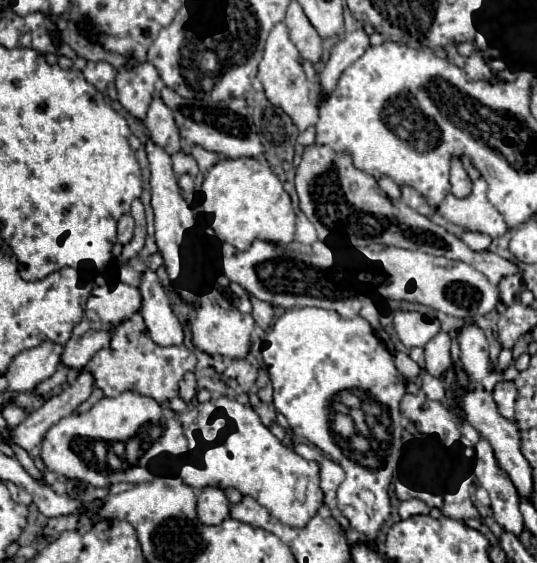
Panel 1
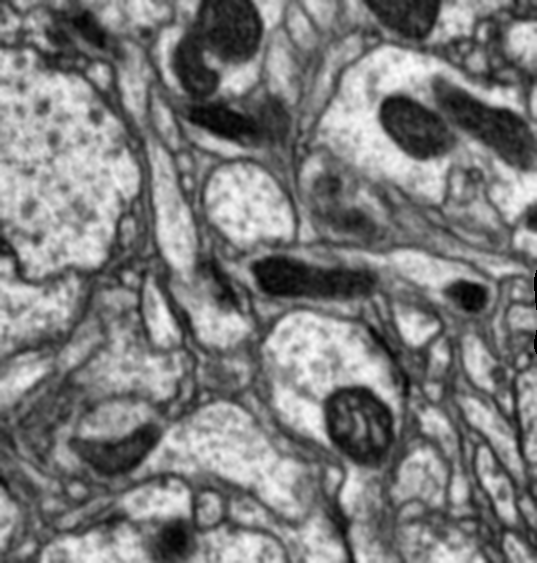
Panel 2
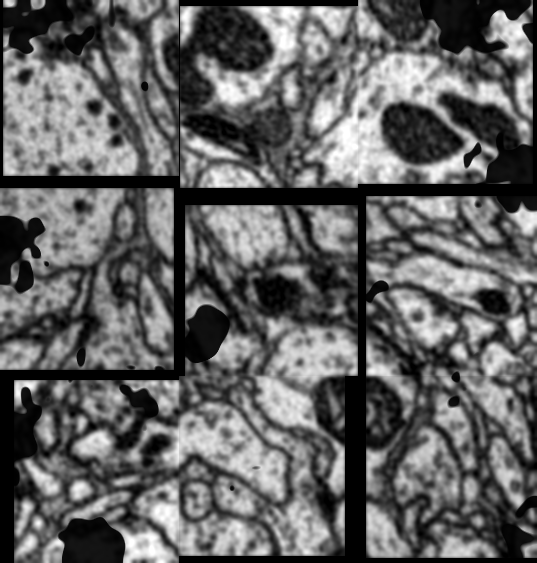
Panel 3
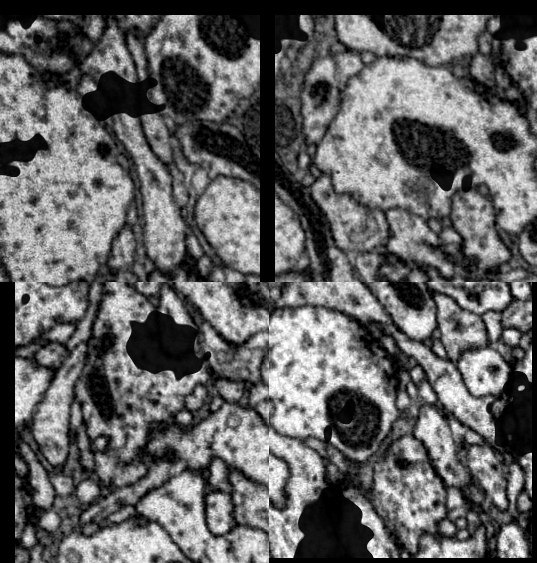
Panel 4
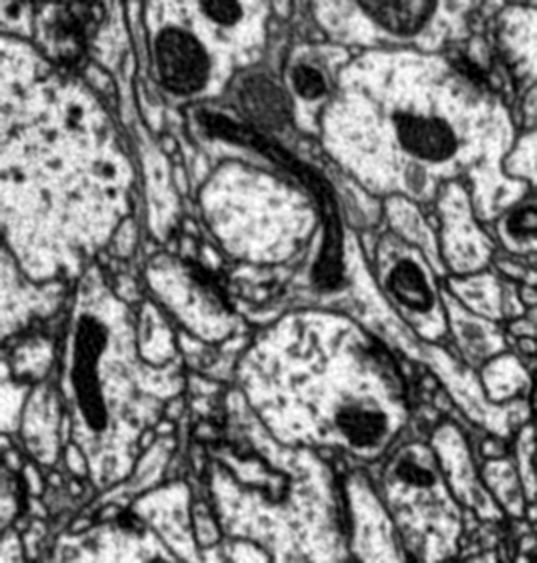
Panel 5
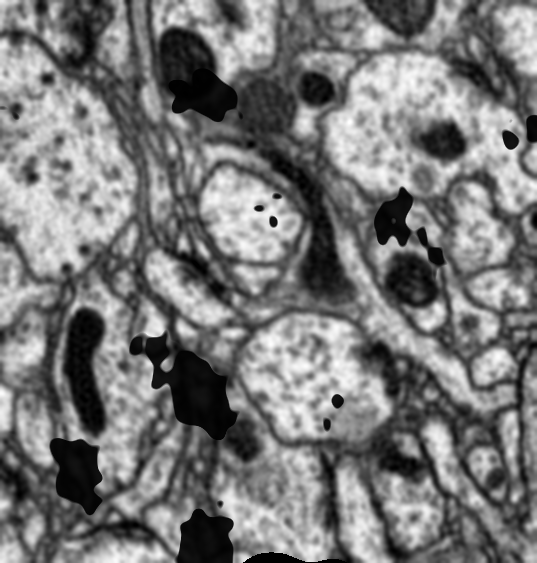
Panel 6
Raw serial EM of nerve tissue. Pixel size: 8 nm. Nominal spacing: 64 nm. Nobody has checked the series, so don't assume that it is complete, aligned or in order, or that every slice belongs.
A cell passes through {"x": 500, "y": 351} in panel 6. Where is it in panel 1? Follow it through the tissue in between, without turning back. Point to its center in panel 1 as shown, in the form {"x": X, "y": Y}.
{"x": 474, "y": 344}

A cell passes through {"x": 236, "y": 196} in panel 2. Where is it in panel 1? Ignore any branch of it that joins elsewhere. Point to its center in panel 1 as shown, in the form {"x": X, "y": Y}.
{"x": 242, "y": 200}

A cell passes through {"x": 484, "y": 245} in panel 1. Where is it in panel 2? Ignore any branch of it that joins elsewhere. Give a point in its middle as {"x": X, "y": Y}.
{"x": 473, "y": 235}

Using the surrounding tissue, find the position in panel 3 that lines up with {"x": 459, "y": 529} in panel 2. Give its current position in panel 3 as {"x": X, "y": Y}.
{"x": 470, "y": 522}

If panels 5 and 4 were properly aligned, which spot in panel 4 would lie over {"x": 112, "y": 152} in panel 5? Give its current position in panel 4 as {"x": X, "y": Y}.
{"x": 111, "y": 171}

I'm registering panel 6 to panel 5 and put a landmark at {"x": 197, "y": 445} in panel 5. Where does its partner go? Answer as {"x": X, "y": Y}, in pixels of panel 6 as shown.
{"x": 201, "y": 446}

